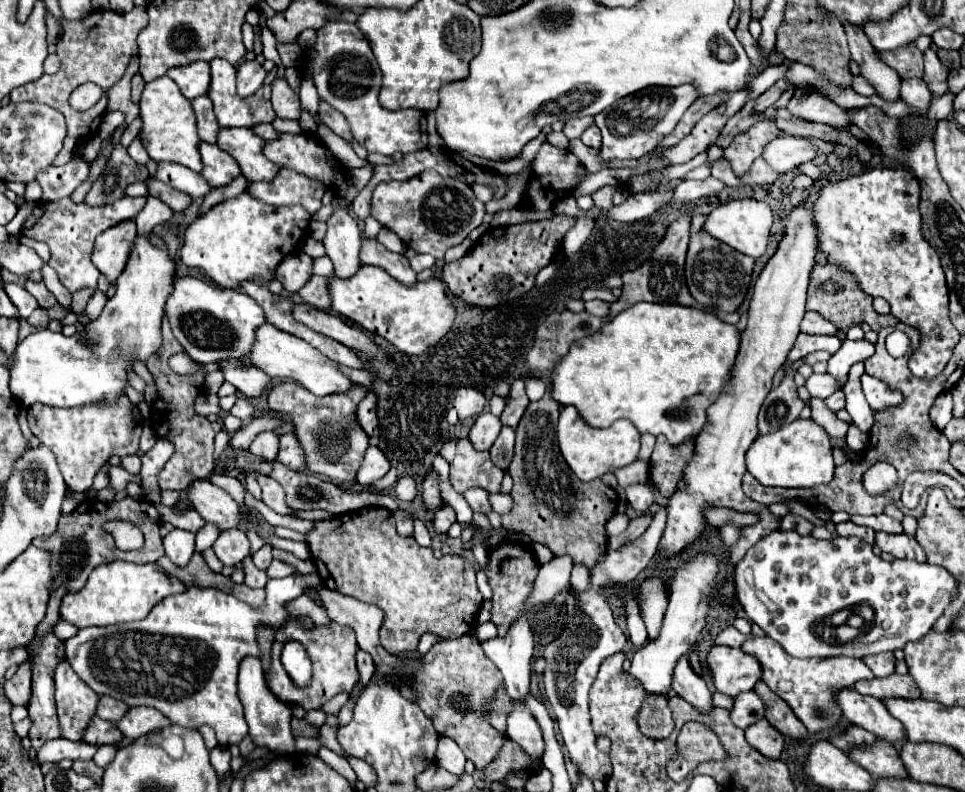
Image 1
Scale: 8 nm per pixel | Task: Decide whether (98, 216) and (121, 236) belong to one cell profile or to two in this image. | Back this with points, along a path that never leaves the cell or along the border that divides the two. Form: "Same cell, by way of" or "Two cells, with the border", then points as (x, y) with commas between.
Two cells, with the border (100, 274), (91, 260), (96, 237), (105, 233), (109, 228), (117, 227), (117, 224), (125, 223), (127, 220), (135, 221)

